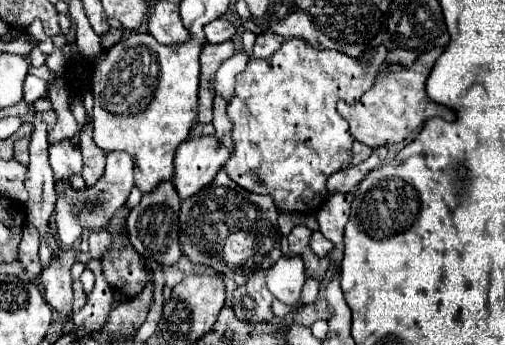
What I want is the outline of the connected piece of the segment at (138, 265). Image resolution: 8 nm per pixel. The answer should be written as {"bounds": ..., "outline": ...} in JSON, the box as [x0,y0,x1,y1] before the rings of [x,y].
{"bounds":[103,207,147,297],"outline":[[[123,207],[109,223],[107,231],[113,233],[113,249],[109,249],[103,257],[103,273],[111,287],[117,287],[129,297],[135,297],[143,285],[147,283],[147,273],[143,267],[141,257],[131,245],[123,245],[119,239],[119,227],[127,217],[127,207]]]}

